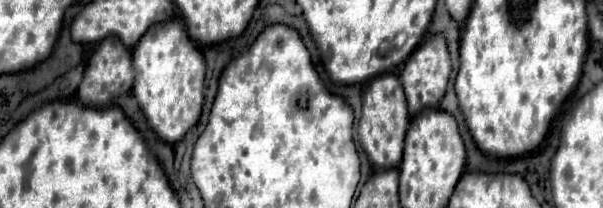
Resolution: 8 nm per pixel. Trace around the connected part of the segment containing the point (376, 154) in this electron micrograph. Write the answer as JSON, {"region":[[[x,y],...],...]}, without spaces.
{"region":[[[383,74],[369,82],[363,92],[363,112],[359,120],[359,142],[367,152],[375,168],[395,168],[403,156],[403,138],[409,126],[407,102],[403,96],[403,84],[395,74]]]}

